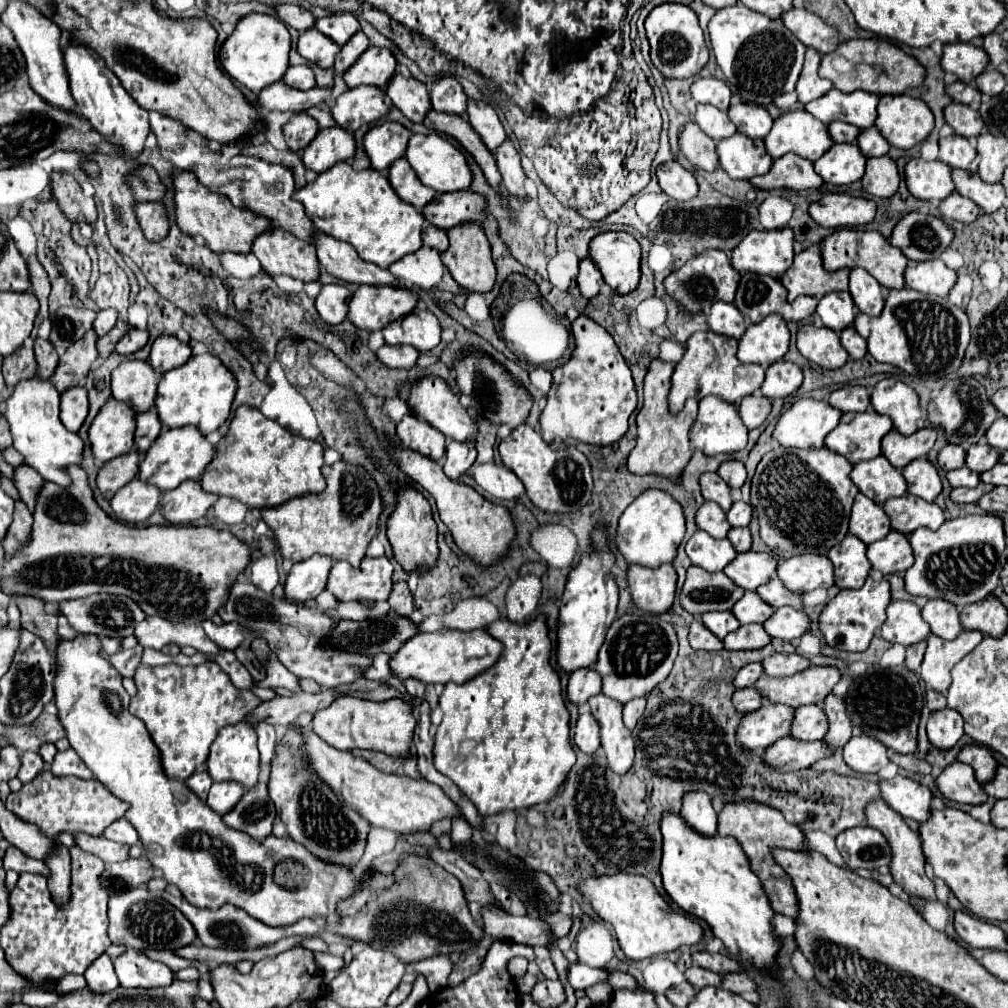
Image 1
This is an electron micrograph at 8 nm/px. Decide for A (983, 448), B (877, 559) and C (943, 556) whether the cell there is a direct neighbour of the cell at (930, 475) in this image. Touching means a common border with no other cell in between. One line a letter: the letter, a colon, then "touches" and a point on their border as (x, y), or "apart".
A: apart
B: apart
C: apart

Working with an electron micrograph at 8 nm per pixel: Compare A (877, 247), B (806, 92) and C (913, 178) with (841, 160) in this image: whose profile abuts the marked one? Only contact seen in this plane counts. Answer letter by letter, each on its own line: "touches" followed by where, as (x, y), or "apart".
A: apart
B: apart
C: apart

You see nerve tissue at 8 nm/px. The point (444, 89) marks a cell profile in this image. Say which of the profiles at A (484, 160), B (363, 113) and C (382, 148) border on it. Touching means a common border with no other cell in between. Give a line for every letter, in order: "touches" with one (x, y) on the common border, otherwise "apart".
A: touches (447, 113)
B: apart
C: apart

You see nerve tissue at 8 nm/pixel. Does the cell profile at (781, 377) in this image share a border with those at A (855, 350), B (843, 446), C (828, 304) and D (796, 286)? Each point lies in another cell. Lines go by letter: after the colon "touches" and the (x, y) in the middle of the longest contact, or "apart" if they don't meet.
A: apart
B: apart
C: apart
D: apart

